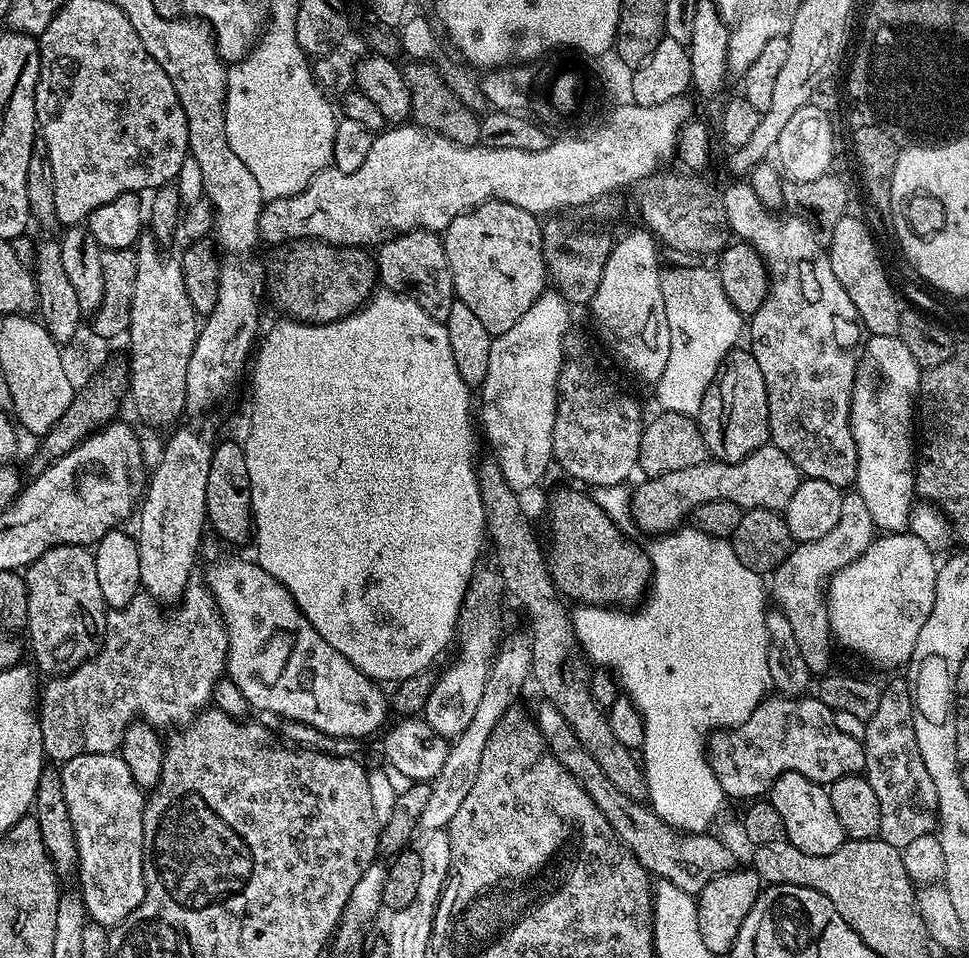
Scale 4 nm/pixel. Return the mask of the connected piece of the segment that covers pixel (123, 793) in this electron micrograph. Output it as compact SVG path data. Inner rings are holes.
M78 754L59 765L62 789L70 822L76 835L77 858L79 860L78 890L84 899L88 919L109 930L122 923L125 918L144 901L144 802L145 793L120 754Z

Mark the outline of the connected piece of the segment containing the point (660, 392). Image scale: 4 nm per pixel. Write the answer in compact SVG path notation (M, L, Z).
M711 267L668 268L661 274L662 298L666 302L666 322L670 322L670 358L666 358L666 370L654 386L656 400L665 412L677 412L683 416L699 417L702 398L720 370L726 354L741 343L746 324L738 309L726 298L722 282Z

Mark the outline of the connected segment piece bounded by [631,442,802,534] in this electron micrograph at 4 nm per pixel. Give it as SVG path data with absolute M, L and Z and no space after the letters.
M769 442L742 458L742 462L728 464L709 458L698 466L686 466L686 470L670 470L670 474L645 479L645 484L638 485L632 492L631 519L636 520L644 532L663 534L675 532L699 504L711 500L729 500L745 510L769 508L771 512L780 512L787 508L790 498L794 498L794 490L798 490L801 479L794 462Z

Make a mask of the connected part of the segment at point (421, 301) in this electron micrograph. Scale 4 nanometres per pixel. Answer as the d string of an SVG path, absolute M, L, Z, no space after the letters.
M416 228L412 232L401 232L379 245L375 253L378 280L387 291L409 296L430 318L447 321L450 306L457 303L450 262L446 260L444 241L437 233Z

